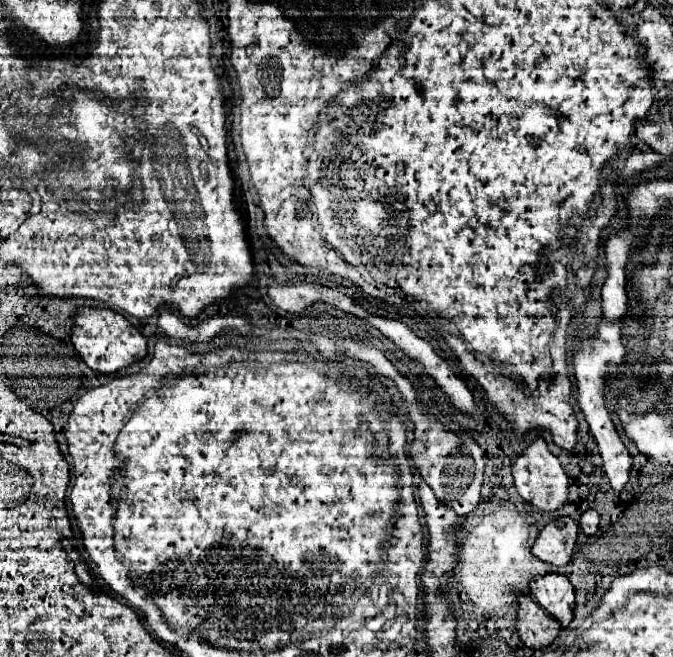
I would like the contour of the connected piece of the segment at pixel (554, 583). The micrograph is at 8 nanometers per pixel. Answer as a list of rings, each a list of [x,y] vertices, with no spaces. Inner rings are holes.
[[[545,573],[541,577],[531,579],[531,595],[551,617],[563,623],[563,627],[571,623],[575,591],[565,575]]]

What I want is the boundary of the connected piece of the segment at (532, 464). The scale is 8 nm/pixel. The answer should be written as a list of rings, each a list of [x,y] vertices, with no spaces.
[[[541,435],[535,441],[531,441],[519,455],[513,457],[513,479],[519,495],[537,509],[553,511],[567,501],[569,477],[565,475],[559,459],[547,449],[547,443]]]

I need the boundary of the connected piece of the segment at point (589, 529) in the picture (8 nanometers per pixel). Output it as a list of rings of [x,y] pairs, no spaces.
[[[587,509],[583,515],[581,515],[581,521],[579,521],[579,527],[585,535],[595,535],[597,533],[597,525],[599,525],[599,513],[595,509]]]

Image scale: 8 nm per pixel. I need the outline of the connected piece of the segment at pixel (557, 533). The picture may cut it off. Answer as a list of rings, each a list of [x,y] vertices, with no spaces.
[[[559,517],[547,523],[533,545],[533,555],[541,561],[553,565],[565,565],[571,561],[573,549],[577,541],[577,525],[571,517]]]

